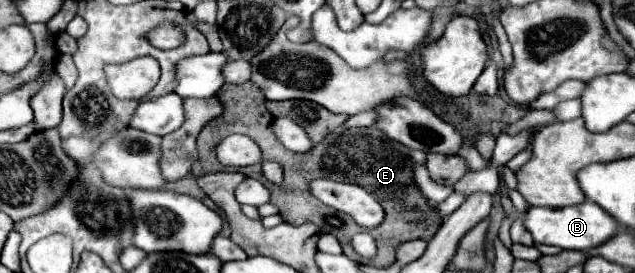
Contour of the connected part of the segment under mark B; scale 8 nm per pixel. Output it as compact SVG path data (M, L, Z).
M591 201L563 209L531 207L523 215L523 223L531 231L535 243L547 243L547 245L557 243L557 247L561 249L581 249L581 251L589 251L597 245L603 245L605 241L609 241L609 237L615 237L619 231L619 223L613 221L609 213L605 213L597 203Z

